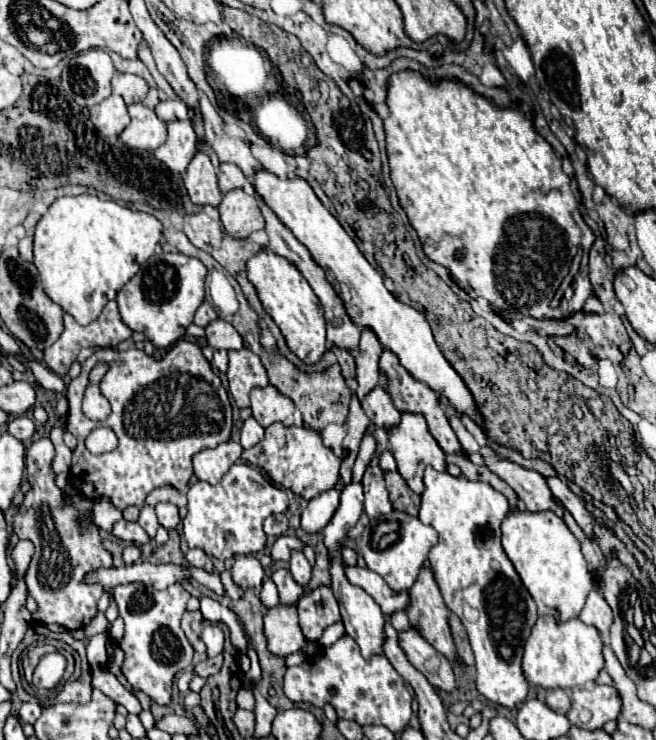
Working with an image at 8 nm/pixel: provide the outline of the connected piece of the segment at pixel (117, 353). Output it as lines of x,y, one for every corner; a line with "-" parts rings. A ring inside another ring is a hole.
178,342
158,360
136,348
100,348
82,364
80,376
70,382
66,392
70,400
66,430
78,438
70,476
82,496
108,496
118,510
124,510
132,504
142,506
148,492
156,486
186,490
192,478
192,454
230,440
232,406
220,378
198,344
-
100,360
110,362
100,390
110,400
112,414
104,422
92,422
82,414
80,404
88,386
88,374
-
98,426
108,426
116,432
118,448
114,452
94,456
84,448
86,436

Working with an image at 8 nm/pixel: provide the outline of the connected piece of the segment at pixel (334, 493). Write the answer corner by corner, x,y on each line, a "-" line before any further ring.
326,490
312,498
300,514
300,528
308,534
320,532
330,522
330,516
336,512
338,500
340,500
338,490

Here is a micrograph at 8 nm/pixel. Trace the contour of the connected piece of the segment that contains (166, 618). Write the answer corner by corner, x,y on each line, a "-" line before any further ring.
138,582
114,588
114,600
126,624
124,638
118,644
126,652
122,674
132,684
132,688
142,690
156,704
168,706
172,702
174,676
188,668
194,656
194,650
180,628
180,618
186,612
188,598
190,594
182,588
180,582
166,590
154,590

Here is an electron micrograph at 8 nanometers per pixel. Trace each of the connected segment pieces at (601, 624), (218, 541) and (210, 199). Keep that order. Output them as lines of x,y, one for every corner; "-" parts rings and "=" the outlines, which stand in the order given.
590,590
588,598
586,598
586,604
578,616
584,624
592,624
596,626
604,638
608,638
610,634
610,620
612,620
612,612
610,612
610,606
606,604
606,600
596,592
596,590
=
238,462
218,484
194,482
188,490
188,514
184,518
184,540
188,548
200,548
208,556
226,560
242,554
256,554
266,546
262,522
274,512
286,512
288,496
274,486
258,468
=
196,152
192,162
188,164
188,170
184,174
184,184
186,184
186,190
194,204
218,206
222,200
220,188
216,184
214,166
212,166
210,158
202,152

